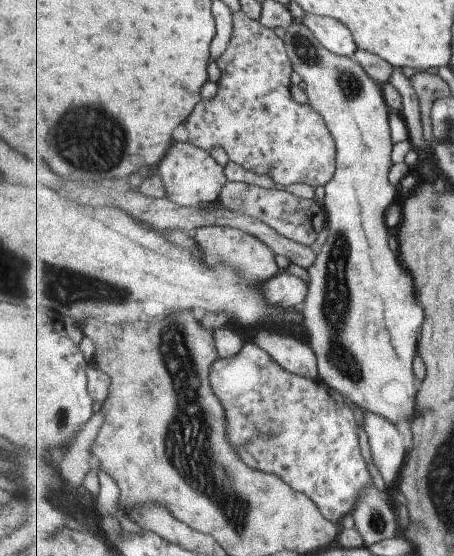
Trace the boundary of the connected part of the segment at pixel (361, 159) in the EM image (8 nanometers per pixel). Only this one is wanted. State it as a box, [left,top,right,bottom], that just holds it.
[284,20,424,423]

